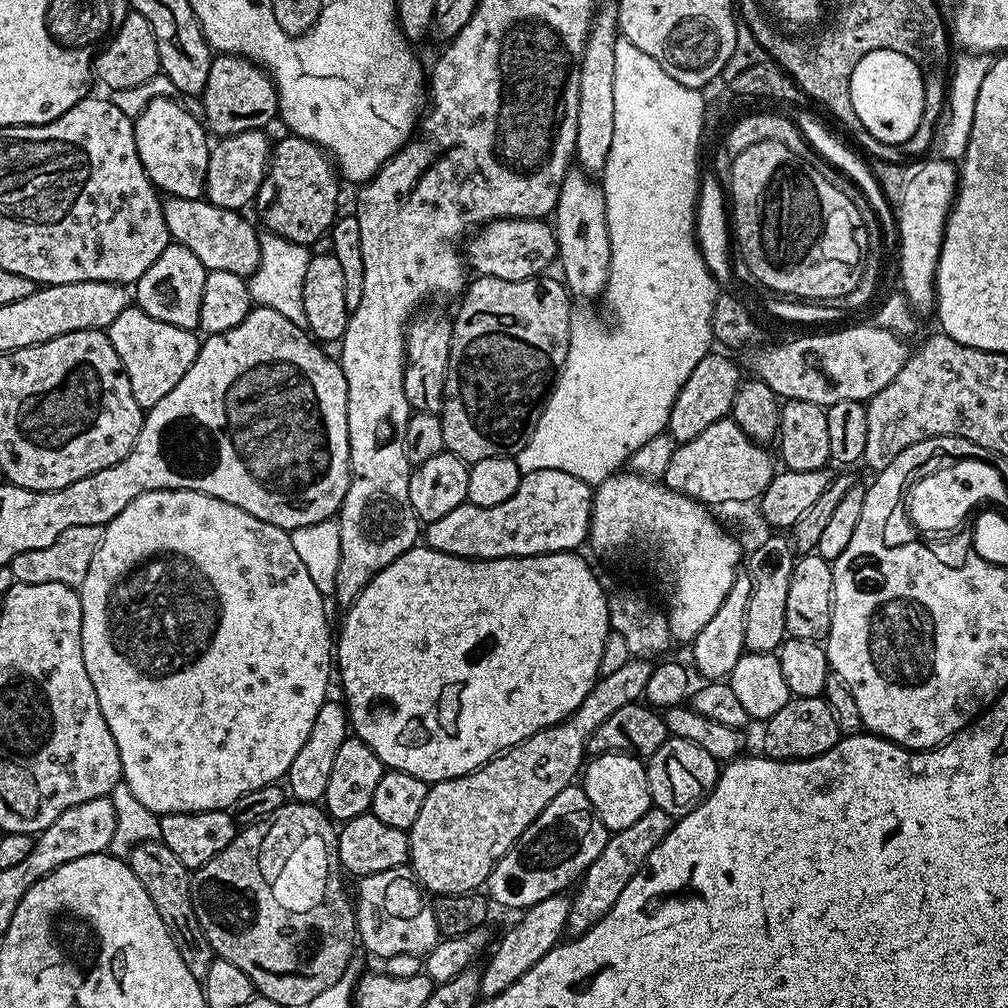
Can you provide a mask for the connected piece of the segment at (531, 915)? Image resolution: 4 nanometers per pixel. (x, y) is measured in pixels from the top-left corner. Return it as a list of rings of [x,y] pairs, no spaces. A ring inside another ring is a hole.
[[[564,894],[551,896],[523,909],[519,913],[520,921],[513,928],[505,930],[504,937],[496,944],[496,949],[494,944],[491,949],[492,957],[480,972],[481,997],[497,996],[502,994],[502,990],[514,986],[514,982],[518,982],[518,978],[522,978],[522,974],[526,974],[526,970],[534,966],[534,962],[538,962],[549,950],[561,943],[568,927],[568,915],[571,909],[572,901]]]

